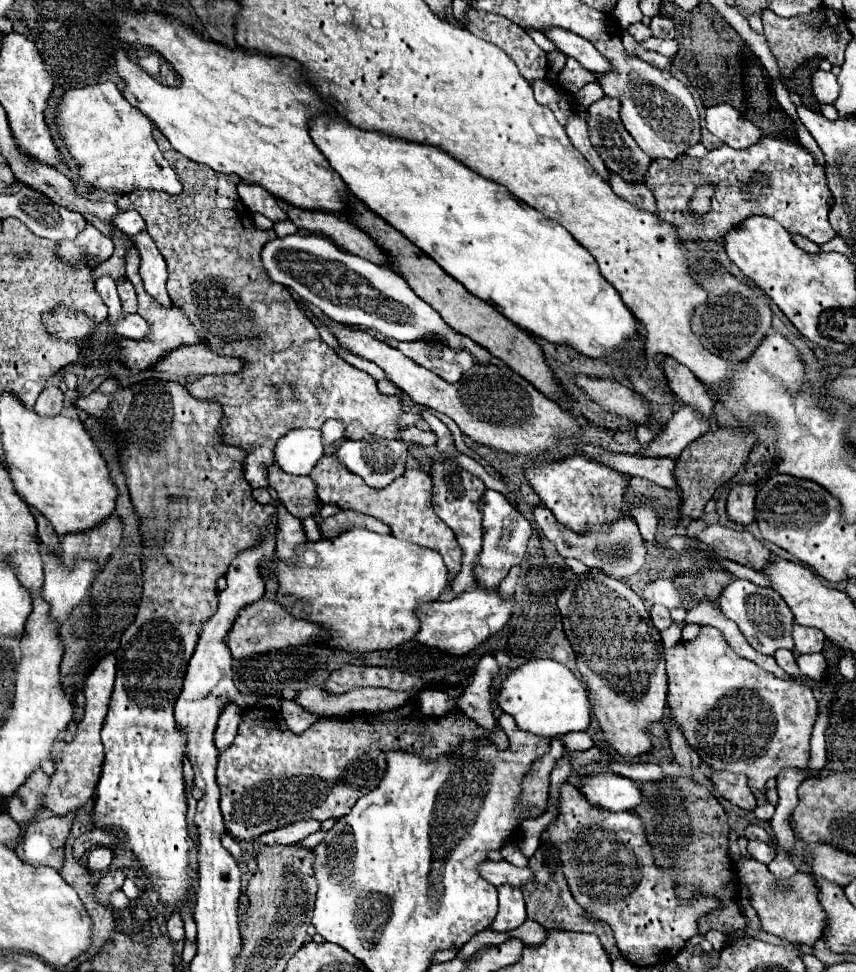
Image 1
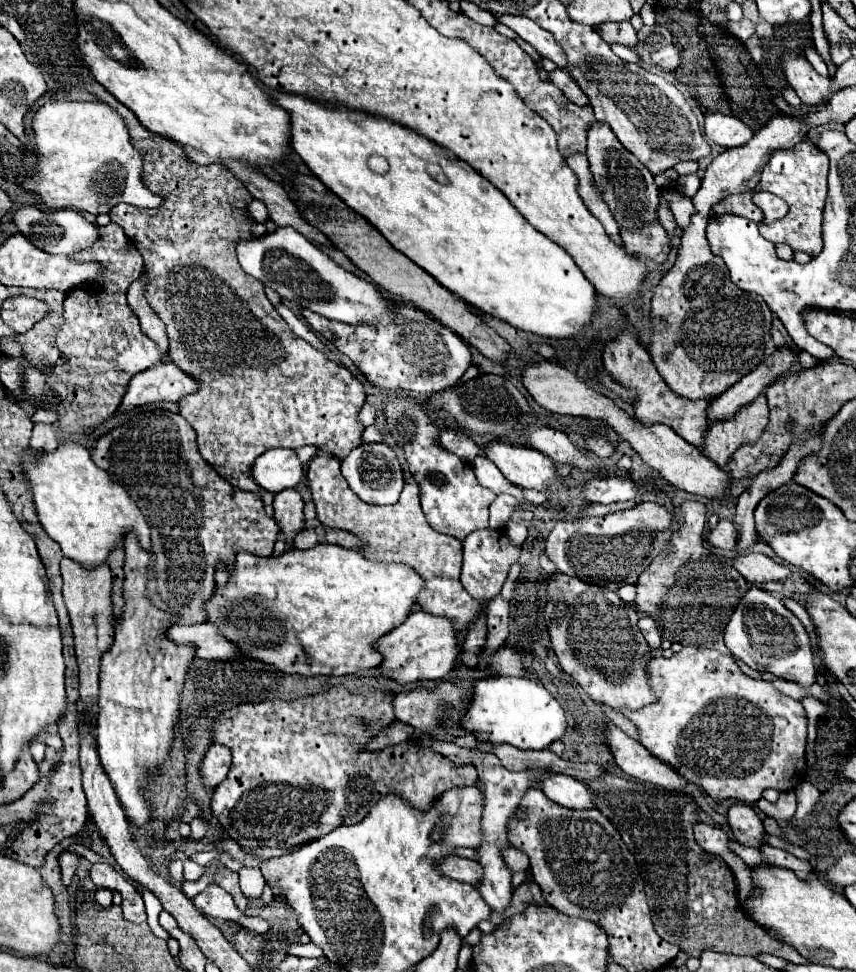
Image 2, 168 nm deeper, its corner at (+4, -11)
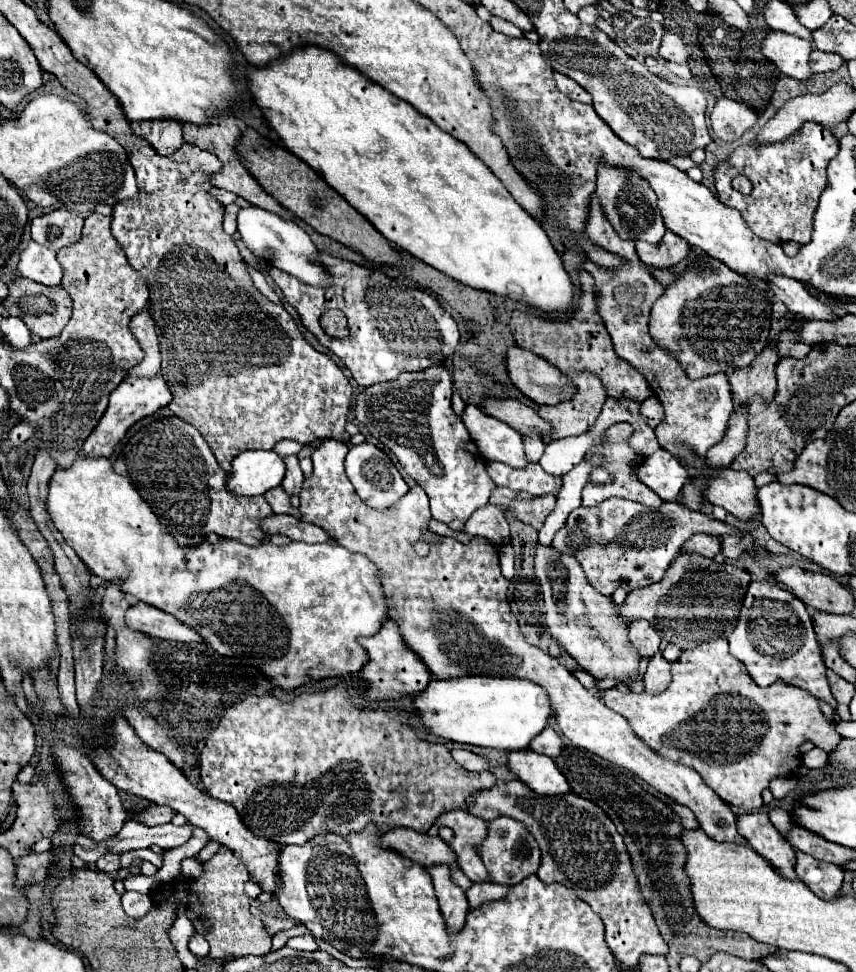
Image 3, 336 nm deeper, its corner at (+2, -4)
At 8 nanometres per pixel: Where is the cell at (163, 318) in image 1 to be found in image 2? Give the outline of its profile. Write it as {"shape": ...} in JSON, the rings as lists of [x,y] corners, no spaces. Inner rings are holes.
{"shape":[[[109,223],[107,227],[97,227],[97,229],[101,231],[97,243],[69,257],[79,263],[101,263],[103,271],[101,275],[97,275],[97,279],[89,279],[89,283],[81,283],[81,287],[75,287],[65,297],[65,323],[61,325],[59,335],[57,335],[57,347],[61,351],[59,361],[55,363],[55,367],[31,363],[29,367],[23,367],[23,377],[21,377],[23,389],[29,395],[27,403],[31,403],[37,409],[41,405],[43,409],[55,411],[59,429],[67,435],[67,439],[73,439],[73,441],[77,441],[81,435],[89,433],[91,429],[99,427],[105,419],[109,419],[117,411],[123,399],[125,387],[135,373],[141,373],[149,367],[159,365],[161,359],[165,357],[159,351],[159,347],[141,333],[139,319],[133,315],[125,299],[129,285],[137,277],[141,277],[141,271],[143,271],[143,259],[137,247],[115,223]]]}

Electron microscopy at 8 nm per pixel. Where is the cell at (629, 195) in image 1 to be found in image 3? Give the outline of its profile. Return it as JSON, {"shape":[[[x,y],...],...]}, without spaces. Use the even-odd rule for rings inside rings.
{"shape":[[[671,230],[665,232],[665,236],[659,244],[649,244],[649,242],[637,240],[635,248],[637,248],[637,256],[643,264],[657,266],[657,268],[675,266],[689,254],[689,244],[681,236],[673,234]]]}

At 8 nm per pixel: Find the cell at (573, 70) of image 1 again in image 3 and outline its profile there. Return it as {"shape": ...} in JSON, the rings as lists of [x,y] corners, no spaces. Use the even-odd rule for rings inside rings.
{"shape":[[[555,72],[553,78],[555,78],[557,88],[559,88],[563,94],[567,94],[571,100],[577,100],[577,102],[583,102],[583,104],[591,104],[591,96],[589,96],[589,94],[585,92],[585,88],[581,88],[575,80],[571,80],[571,78],[567,78],[565,74],[559,74],[559,72]]]}

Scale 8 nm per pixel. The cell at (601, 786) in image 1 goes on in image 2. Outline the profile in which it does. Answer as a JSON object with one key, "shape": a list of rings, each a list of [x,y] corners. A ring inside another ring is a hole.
{"shape":[[[545,773],[539,779],[539,785],[543,789],[543,793],[569,809],[591,809],[593,799],[591,799],[591,791],[577,779],[569,777],[569,775],[561,775],[561,773]]]}

